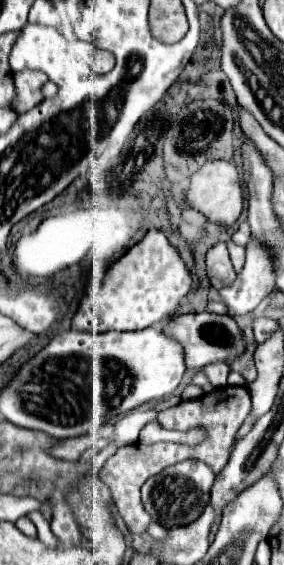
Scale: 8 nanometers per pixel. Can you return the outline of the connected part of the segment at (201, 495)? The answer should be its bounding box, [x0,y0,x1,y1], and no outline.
[142,460,214,528]

